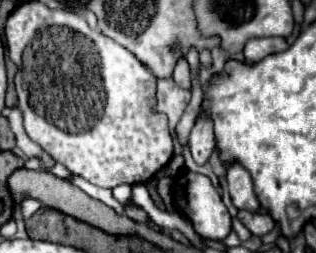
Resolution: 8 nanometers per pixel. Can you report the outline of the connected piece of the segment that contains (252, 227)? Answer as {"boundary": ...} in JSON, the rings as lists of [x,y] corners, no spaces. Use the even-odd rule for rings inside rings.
{"boundary":[[[241,210],[237,214],[237,218],[243,222],[243,226],[253,234],[253,236],[265,236],[267,232],[271,232],[275,228],[275,220],[269,214],[253,214],[247,210]]]}

